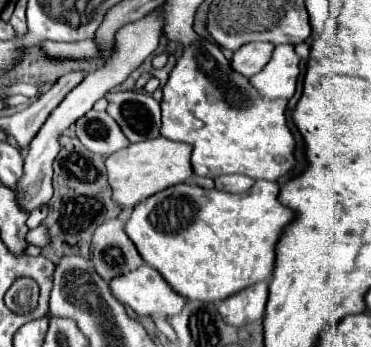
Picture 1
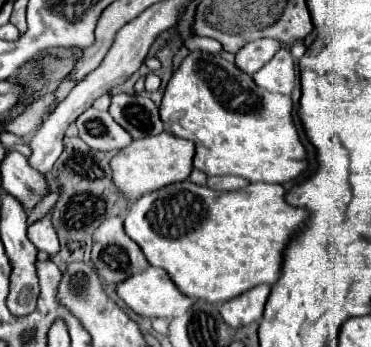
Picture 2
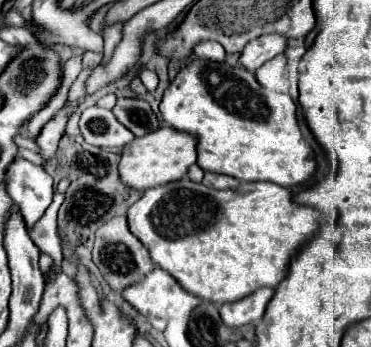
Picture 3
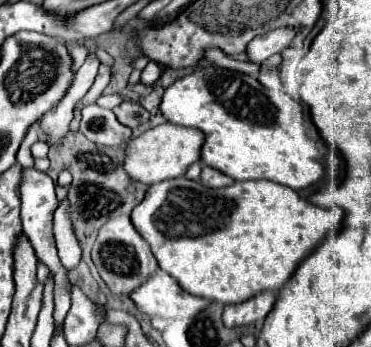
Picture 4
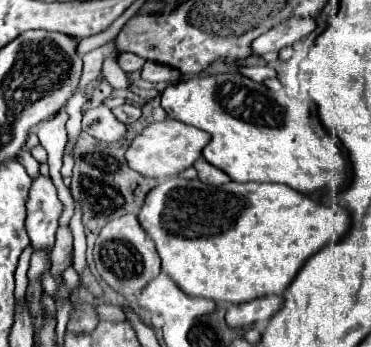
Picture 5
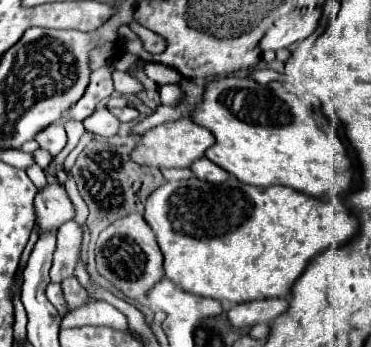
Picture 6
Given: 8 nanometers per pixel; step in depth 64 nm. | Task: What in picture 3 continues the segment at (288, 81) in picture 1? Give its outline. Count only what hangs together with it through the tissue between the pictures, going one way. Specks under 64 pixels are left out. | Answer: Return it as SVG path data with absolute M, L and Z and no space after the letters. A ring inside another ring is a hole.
M278 54L272 60L268 60L266 64L262 64L256 70L256 80L268 90L288 92L288 84L286 84L286 56Z

